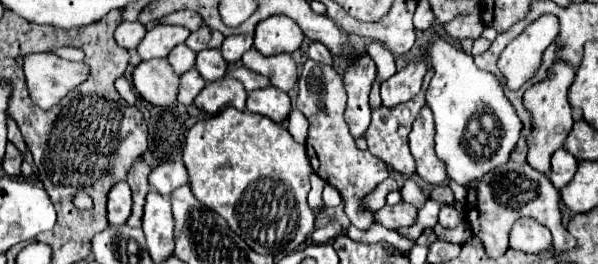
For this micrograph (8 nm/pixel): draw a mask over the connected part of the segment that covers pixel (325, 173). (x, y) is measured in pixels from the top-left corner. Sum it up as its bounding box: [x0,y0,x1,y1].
[297,60,389,230]

